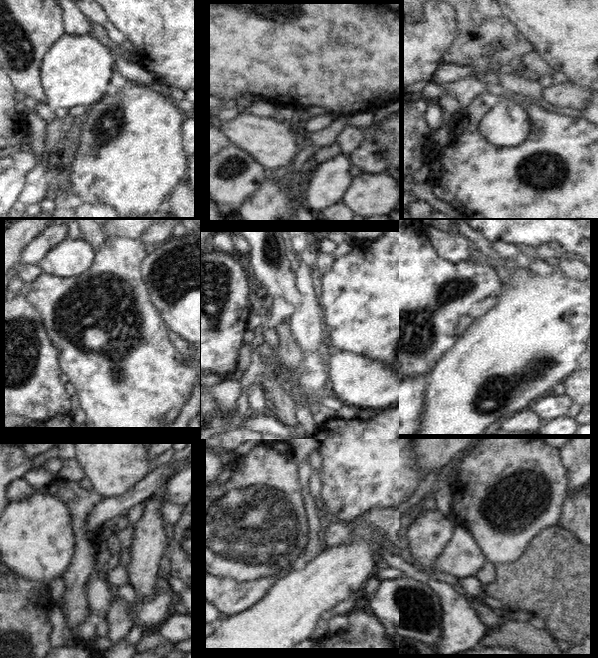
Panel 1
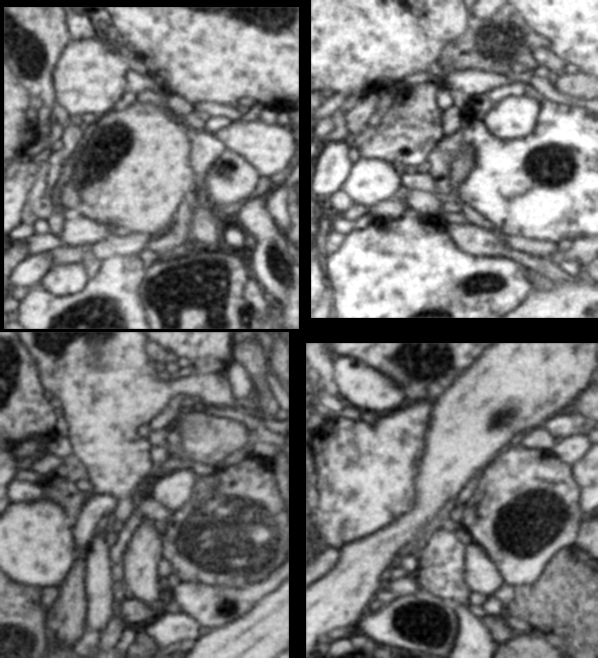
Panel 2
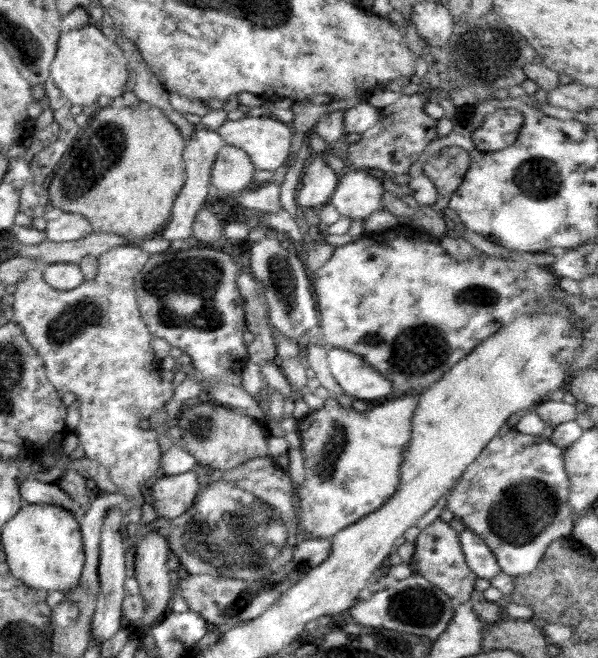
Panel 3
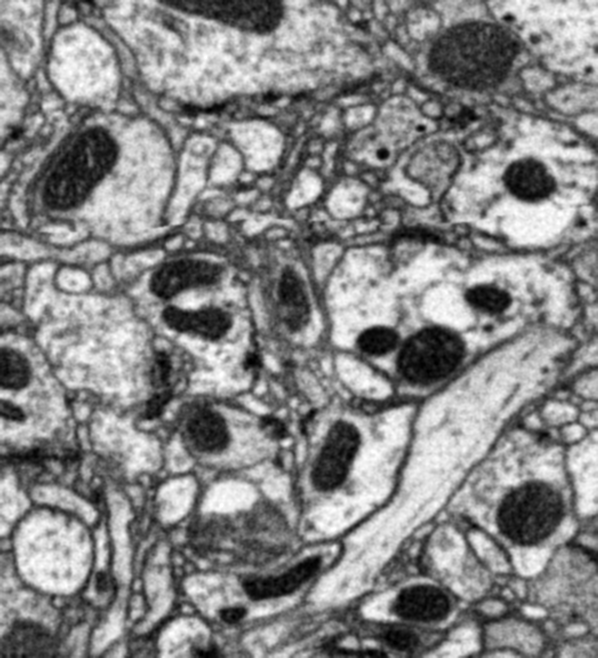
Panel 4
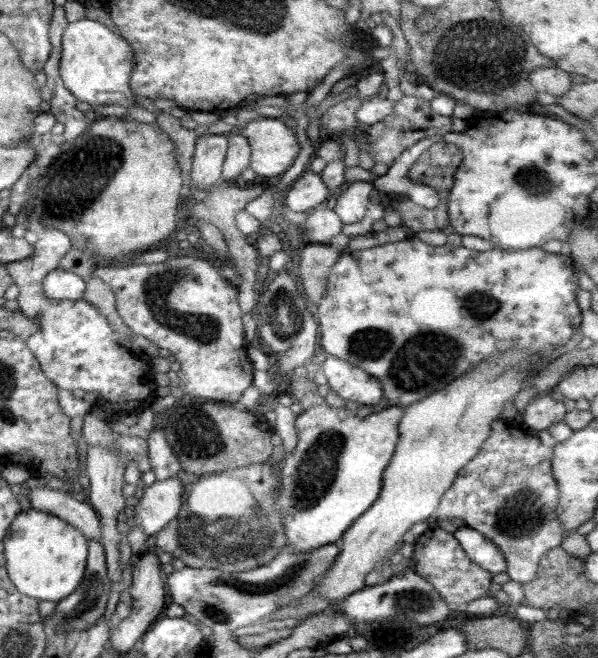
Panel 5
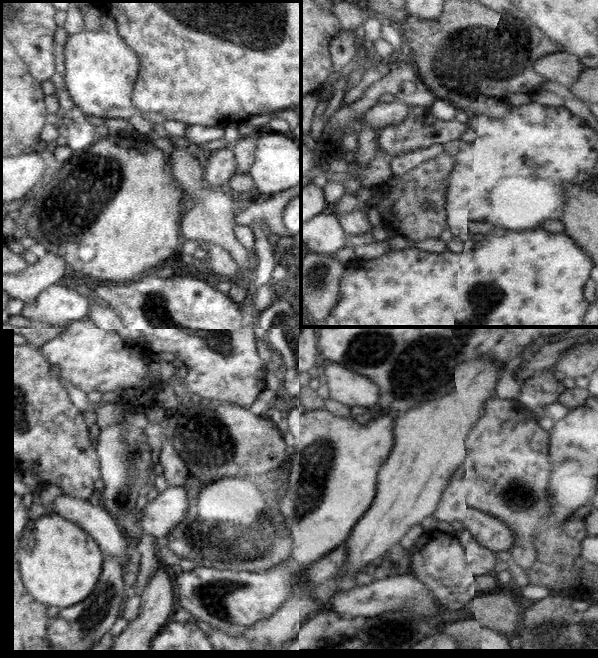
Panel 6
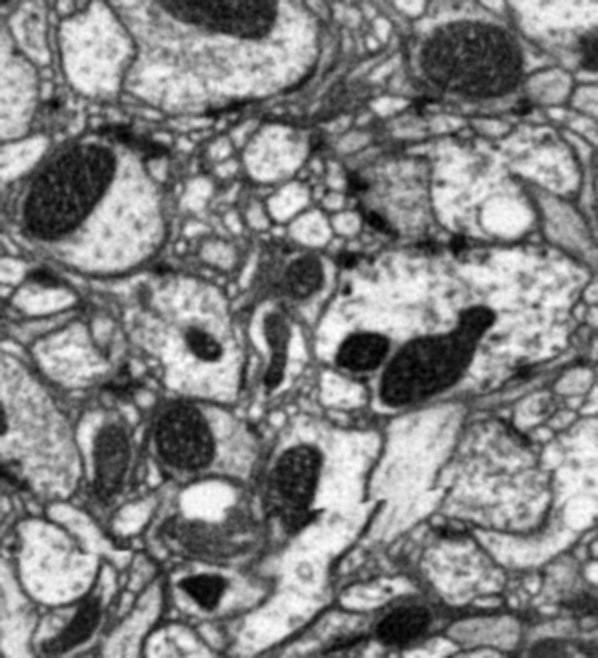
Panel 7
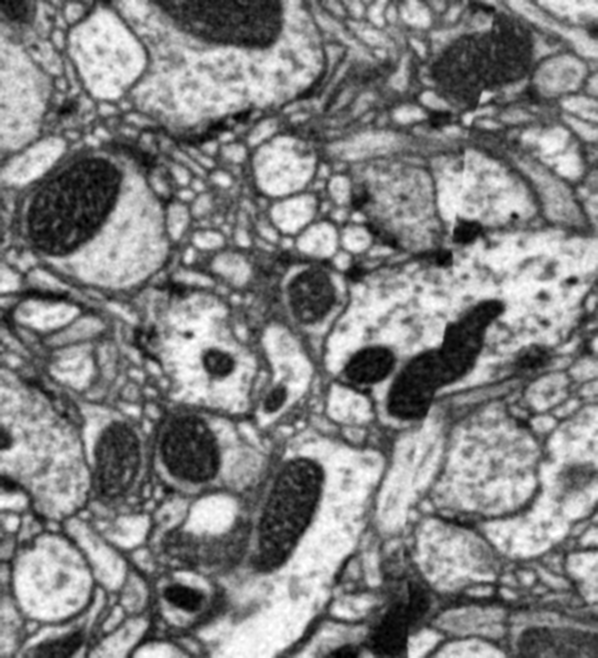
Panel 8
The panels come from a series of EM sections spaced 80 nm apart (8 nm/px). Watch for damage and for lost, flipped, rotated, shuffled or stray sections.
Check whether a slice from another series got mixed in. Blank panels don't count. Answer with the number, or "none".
none

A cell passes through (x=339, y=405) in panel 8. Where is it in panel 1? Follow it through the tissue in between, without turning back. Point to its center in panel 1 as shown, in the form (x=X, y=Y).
(x=360, y=382)

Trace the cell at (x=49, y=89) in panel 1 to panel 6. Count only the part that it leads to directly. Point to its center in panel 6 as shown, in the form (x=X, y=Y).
(x=100, y=71)

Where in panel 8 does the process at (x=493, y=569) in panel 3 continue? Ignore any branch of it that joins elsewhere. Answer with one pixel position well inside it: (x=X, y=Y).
(x=583, y=460)

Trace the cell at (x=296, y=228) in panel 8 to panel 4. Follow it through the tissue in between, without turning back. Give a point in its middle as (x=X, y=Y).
(x=307, y=187)

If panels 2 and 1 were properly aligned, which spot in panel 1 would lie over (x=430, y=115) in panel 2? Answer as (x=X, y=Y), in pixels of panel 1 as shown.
(x=423, y=124)

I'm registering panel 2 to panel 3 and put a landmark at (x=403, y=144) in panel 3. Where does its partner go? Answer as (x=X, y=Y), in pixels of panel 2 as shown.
(x=415, y=133)

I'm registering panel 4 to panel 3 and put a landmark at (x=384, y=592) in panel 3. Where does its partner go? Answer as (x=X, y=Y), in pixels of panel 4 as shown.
(x=392, y=592)

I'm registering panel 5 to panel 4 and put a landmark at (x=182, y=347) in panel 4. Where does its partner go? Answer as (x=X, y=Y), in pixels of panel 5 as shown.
(x=174, y=347)

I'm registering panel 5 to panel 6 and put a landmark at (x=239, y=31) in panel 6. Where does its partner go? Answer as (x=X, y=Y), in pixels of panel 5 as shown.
(x=237, y=17)

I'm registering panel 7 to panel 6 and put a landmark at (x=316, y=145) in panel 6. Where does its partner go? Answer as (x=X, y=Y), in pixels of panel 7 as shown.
(x=305, y=139)

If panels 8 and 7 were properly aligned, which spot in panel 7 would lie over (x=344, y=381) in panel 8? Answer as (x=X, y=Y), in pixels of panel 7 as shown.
(x=337, y=371)

